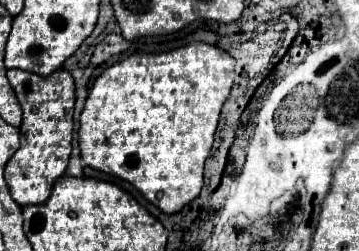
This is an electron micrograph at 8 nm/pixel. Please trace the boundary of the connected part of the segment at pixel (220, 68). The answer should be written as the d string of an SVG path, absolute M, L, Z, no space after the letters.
M205 42L119 60L103 70L87 96L79 118L81 160L131 182L165 214L179 212L201 192L203 164L233 80L235 60Z

